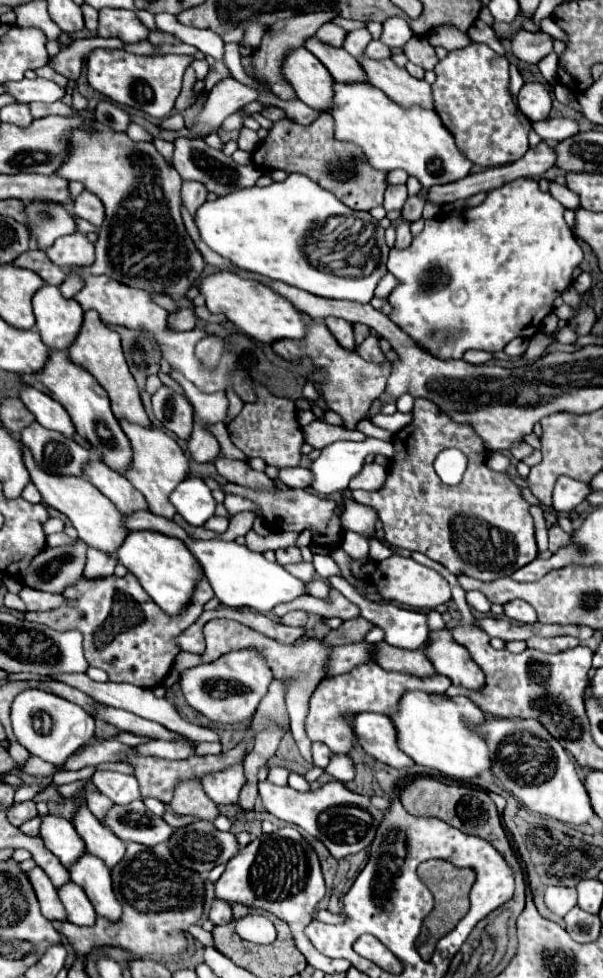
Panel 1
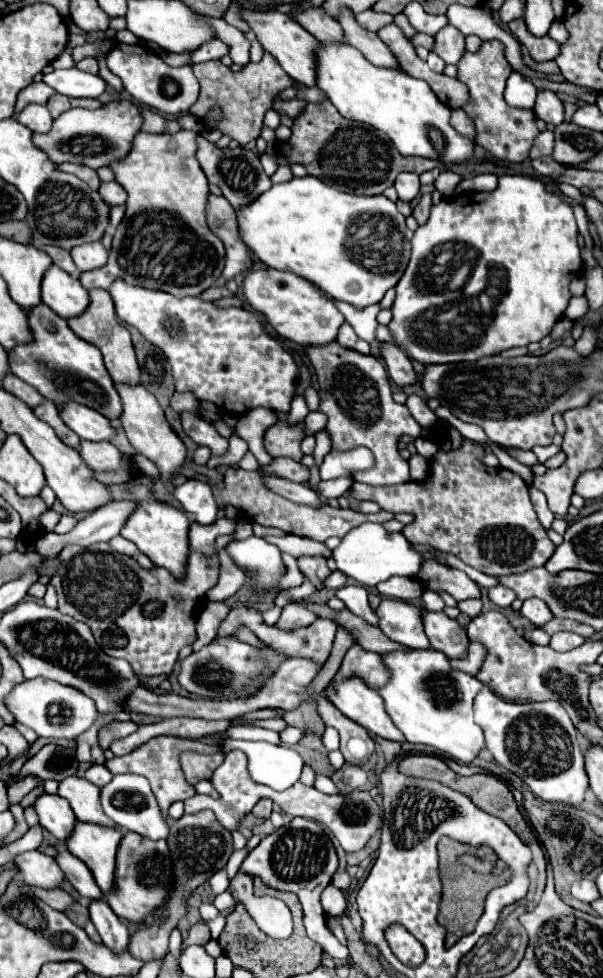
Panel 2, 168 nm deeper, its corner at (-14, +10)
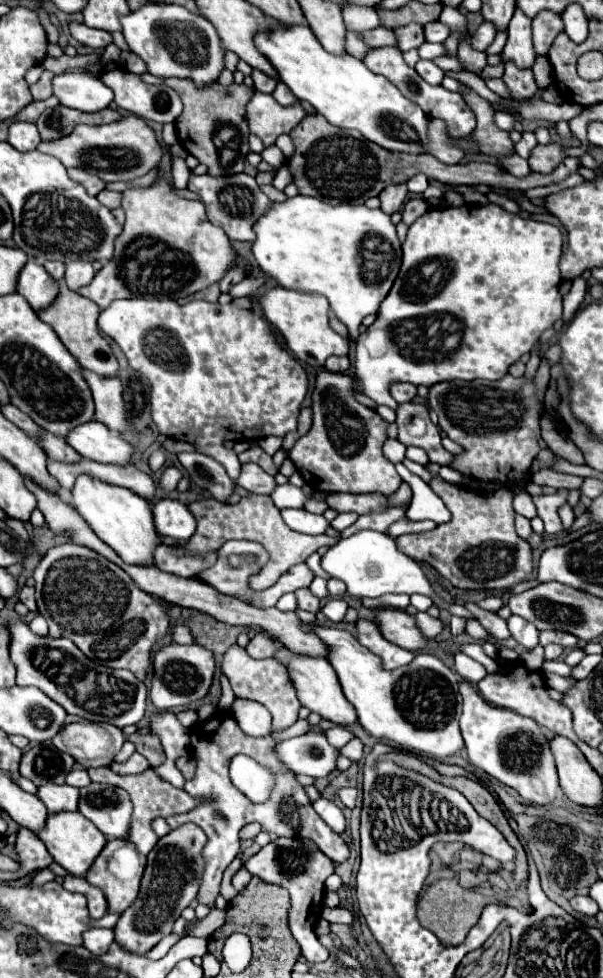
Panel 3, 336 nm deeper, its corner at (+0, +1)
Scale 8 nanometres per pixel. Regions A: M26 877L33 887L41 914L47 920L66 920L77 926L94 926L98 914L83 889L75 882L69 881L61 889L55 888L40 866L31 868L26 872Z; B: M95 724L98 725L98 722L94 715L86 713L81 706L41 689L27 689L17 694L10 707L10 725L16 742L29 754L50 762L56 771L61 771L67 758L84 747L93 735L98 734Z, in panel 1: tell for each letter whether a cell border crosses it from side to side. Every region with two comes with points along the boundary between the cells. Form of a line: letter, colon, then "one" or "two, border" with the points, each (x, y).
A: two, border (58, 889), (58, 897), (64, 908), (66, 919)
B: one

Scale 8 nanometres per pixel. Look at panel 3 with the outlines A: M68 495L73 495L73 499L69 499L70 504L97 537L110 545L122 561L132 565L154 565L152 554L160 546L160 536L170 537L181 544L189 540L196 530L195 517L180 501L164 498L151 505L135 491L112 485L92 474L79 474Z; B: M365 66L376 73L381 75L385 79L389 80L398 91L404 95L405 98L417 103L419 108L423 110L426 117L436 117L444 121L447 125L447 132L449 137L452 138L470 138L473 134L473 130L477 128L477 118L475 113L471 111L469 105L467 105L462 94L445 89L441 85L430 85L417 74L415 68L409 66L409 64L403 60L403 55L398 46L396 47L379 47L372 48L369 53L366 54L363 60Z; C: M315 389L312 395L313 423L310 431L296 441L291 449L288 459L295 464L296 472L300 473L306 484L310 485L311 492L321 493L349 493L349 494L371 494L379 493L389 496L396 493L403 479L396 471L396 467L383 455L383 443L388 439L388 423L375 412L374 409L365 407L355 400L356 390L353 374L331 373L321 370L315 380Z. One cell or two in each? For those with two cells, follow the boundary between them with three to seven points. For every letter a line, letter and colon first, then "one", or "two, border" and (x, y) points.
A: two, border (152, 505), (153, 525), (159, 536)
B: one
C: one

